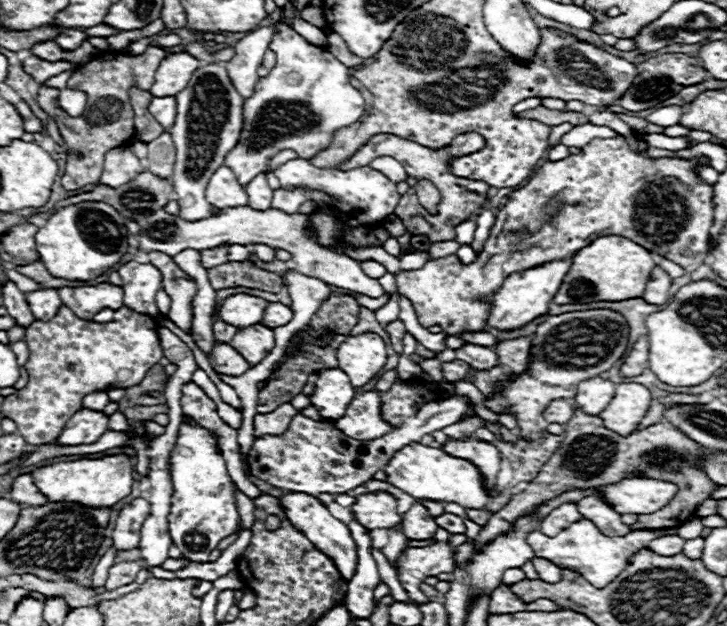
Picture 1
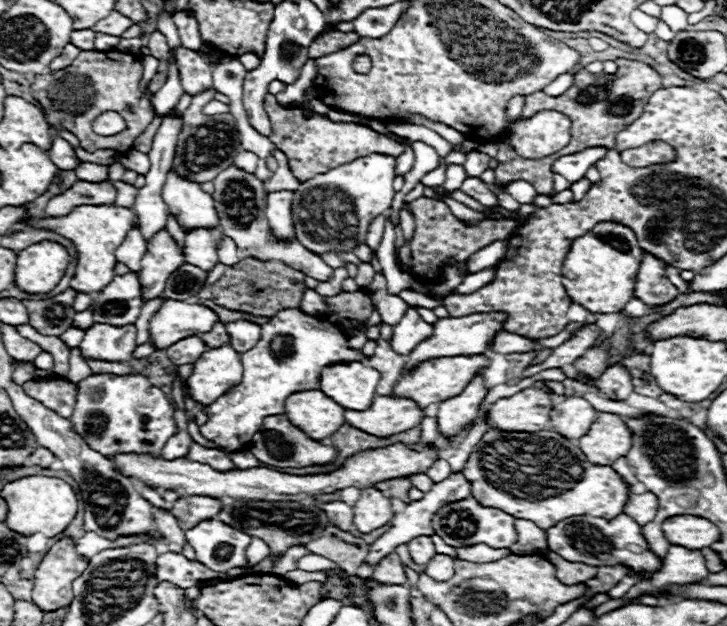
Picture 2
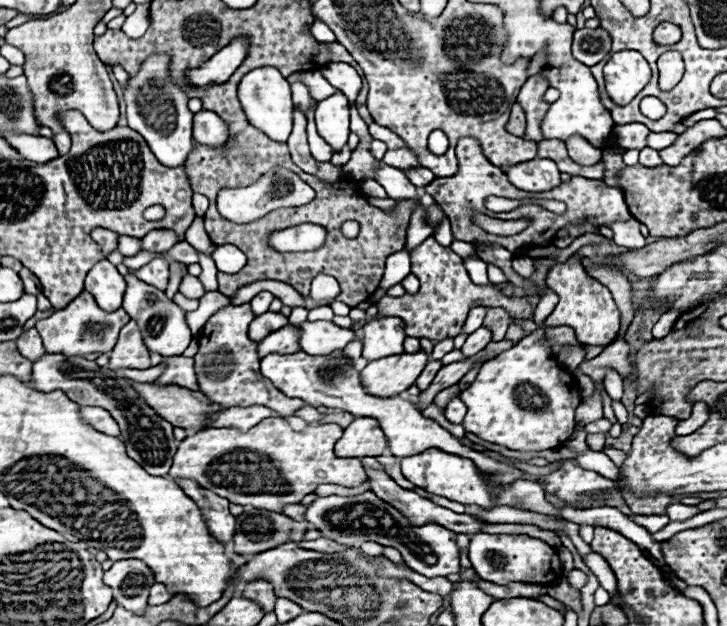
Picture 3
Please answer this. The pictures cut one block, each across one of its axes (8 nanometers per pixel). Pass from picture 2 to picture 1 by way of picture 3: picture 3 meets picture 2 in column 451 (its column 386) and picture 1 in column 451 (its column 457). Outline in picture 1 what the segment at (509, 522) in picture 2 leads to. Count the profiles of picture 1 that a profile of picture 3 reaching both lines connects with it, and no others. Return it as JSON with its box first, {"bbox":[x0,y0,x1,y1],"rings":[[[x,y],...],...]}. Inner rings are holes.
{"bbox":[398,528,458,604],"rings":[[[438,528],[434,534],[434,544],[424,546],[424,548],[408,548],[402,552],[398,560],[398,578],[404,586],[404,590],[410,594],[410,598],[418,604],[430,602],[428,596],[422,594],[420,584],[428,576],[438,576],[440,572],[454,572],[458,564],[454,562],[454,548],[450,546],[450,532],[444,528]]]}

